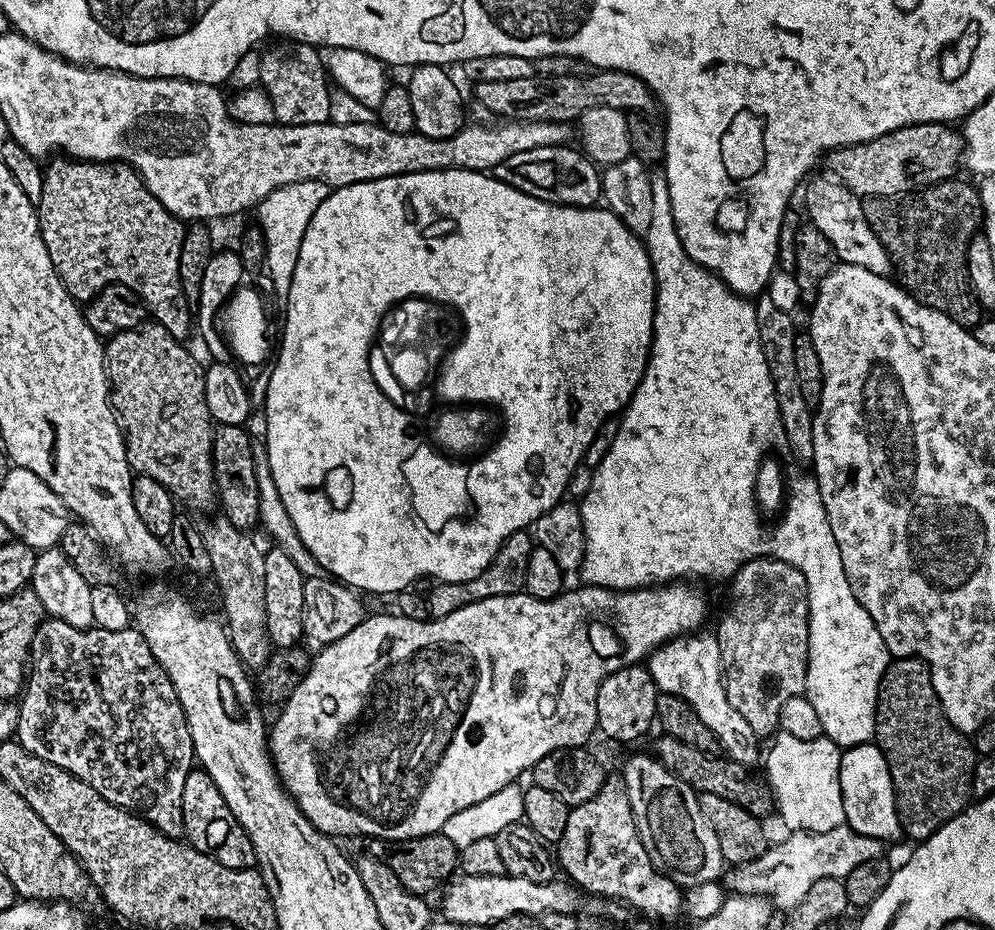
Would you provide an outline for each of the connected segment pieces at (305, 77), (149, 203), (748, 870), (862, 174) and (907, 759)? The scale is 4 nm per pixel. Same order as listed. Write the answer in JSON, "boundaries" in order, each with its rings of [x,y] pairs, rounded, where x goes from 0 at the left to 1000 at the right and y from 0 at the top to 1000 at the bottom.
{"boundaries":[[[[281,45],[261,65],[263,97],[269,103],[271,119],[282,133],[329,133],[332,130],[332,83],[322,66],[322,56],[313,47]]],[[[52,170],[47,173],[47,176],[42,185],[44,199],[42,200],[42,213],[38,220],[40,251],[42,252],[42,260],[46,260],[46,269],[50,273],[50,282],[54,282],[54,290],[58,295],[58,299],[64,304],[64,311],[72,317],[73,323],[87,325],[109,305],[119,304],[131,308],[145,322],[146,332],[152,339],[153,335],[157,339],[154,340],[156,347],[163,349],[176,366],[188,367],[189,356],[192,353],[194,356],[195,353],[195,335],[188,320],[185,319],[185,313],[179,299],[179,273],[183,269],[183,256],[187,248],[186,242],[175,230],[171,230],[167,226],[167,222],[163,222],[163,217],[159,217],[159,213],[155,213],[155,209],[151,209],[151,204],[145,199],[145,194],[137,186],[137,182],[130,176],[126,176],[124,172]]],[[[851,885],[829,895],[796,895],[785,908],[780,908],[777,912],[775,909],[761,925],[737,932],[731,939],[731,954],[736,954],[735,958],[740,961],[771,963],[781,977],[791,978],[810,966],[818,948],[826,944],[845,945],[854,940],[858,931],[885,924],[889,919],[888,912],[889,904],[862,897]]],[[[952,132],[916,133],[865,155],[837,159],[830,168],[831,184],[862,213],[903,211],[934,202],[936,198],[958,192],[962,188],[961,180],[966,180],[969,148],[957,138],[960,137]]],[[[901,708],[888,722],[880,752],[878,798],[884,803],[892,820],[908,898],[914,899],[917,905],[935,902],[946,888],[974,868],[978,859],[977,833],[983,810],[974,792],[964,787],[951,772],[947,755],[937,737],[937,726],[928,710]]]]}

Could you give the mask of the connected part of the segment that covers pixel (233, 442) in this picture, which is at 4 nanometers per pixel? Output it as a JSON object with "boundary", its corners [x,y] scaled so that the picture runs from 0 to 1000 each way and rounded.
{"boundary":[[[217,456],[213,471],[213,515],[215,529],[225,541],[224,554],[235,566],[246,570],[258,567],[261,557],[261,537],[257,517],[255,477],[249,474],[246,461],[240,456]]]}

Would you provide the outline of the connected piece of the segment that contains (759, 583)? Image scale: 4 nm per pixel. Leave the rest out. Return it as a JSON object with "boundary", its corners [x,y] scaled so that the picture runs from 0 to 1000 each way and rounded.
{"boundary":[[[761,600],[745,606],[735,620],[736,638],[732,655],[718,676],[724,691],[724,709],[730,724],[734,759],[754,776],[761,792],[772,794],[783,784],[786,759],[793,751],[808,744],[812,724],[812,631],[806,613],[785,602]]]}

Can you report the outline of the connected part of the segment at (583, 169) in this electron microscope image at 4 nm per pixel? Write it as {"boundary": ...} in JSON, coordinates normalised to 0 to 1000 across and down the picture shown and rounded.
{"boundary":[[[545,157],[537,161],[525,161],[525,166],[513,166],[499,176],[496,188],[525,209],[533,209],[554,219],[572,219],[574,224],[594,224],[605,211],[605,185],[586,162],[575,157]]]}

